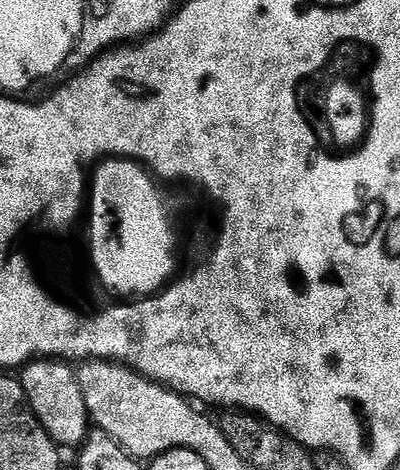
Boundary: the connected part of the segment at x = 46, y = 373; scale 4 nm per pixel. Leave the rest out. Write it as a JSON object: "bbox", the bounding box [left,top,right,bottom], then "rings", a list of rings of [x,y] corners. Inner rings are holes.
{"bbox":[19,359,91,447],"rings":[[[34,359],[20,370],[19,380],[31,403],[31,411],[35,411],[39,423],[43,423],[53,442],[59,447],[84,445],[91,432],[91,422],[87,403],[83,403],[83,391],[79,391],[76,368],[63,361]]]}

